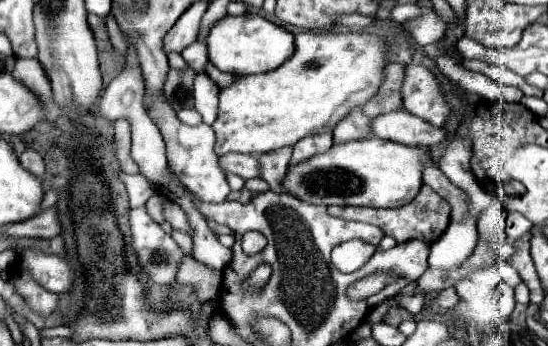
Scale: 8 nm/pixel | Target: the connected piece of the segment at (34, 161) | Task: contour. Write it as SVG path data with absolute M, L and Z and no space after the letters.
M24 151L20 155L20 163L26 171L30 171L34 177L42 177L44 175L44 161L40 157L40 153L36 151Z

